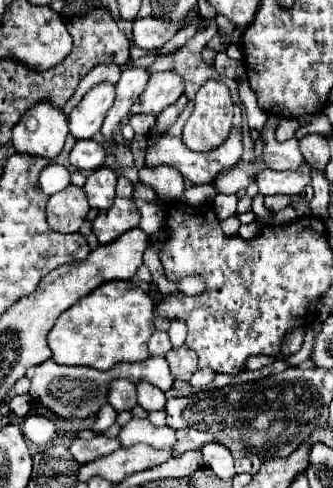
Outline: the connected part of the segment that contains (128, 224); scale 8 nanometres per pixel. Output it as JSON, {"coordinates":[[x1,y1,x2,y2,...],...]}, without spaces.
{"coordinates":[[114,199,112,207,102,209,94,219,94,233,100,243,110,243,118,239,128,229,138,227,140,211,134,199]]}

